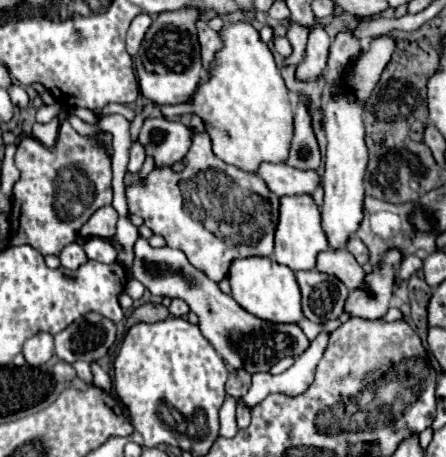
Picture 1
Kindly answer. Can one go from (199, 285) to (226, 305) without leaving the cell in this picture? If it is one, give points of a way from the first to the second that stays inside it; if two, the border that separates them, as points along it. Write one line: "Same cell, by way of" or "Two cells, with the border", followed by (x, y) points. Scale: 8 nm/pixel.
Same cell, by way of (214, 293)

